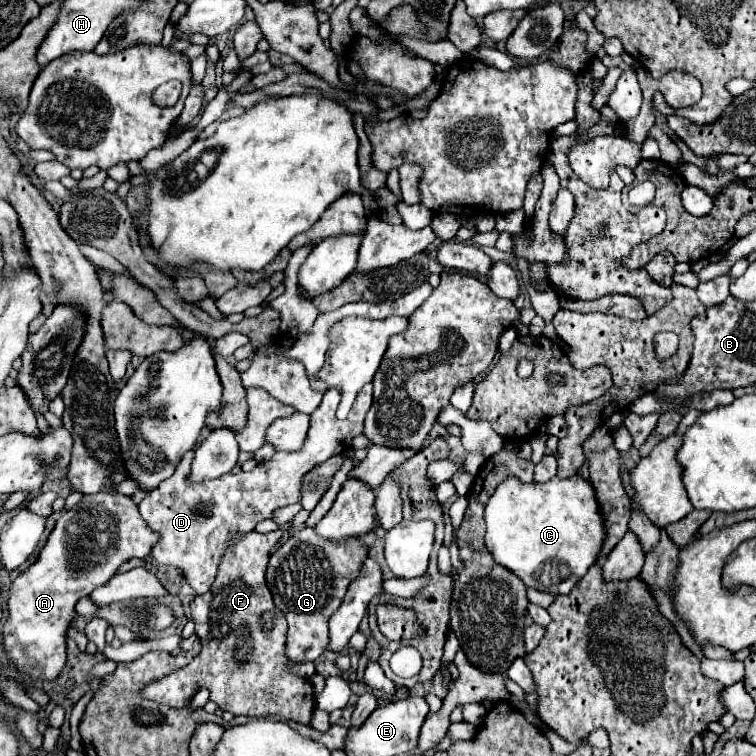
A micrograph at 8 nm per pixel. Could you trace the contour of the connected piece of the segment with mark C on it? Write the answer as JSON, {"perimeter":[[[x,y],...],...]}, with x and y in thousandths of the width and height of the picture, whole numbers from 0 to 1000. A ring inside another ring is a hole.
{"perimeter":[[[757,628],[757,631],[749,631],[749,634],[733,631],[733,634],[722,636],[722,639],[709,639],[709,636],[704,636],[704,639],[690,639],[685,631],[669,631],[669,636],[664,636],[664,639],[656,644],[653,655],[648,657],[648,663],[646,663],[646,668],[643,668],[643,681],[640,681],[640,684],[643,684],[643,724],[646,724],[646,729],[651,731],[651,737],[653,737],[661,747],[667,747],[667,750],[672,750],[677,758],[683,758],[698,776],[709,776],[709,779],[722,782],[722,784],[730,784],[730,787],[754,784],[757,776],[778,758],[780,747],[791,739],[791,734],[794,734],[794,729],[796,729],[796,721],[799,721],[799,716],[802,716],[802,687],[799,687],[799,681],[796,681],[796,676],[794,676],[794,665],[791,665],[791,660],[788,660],[786,644],[783,644],[780,636],[772,634],[770,628]]]}

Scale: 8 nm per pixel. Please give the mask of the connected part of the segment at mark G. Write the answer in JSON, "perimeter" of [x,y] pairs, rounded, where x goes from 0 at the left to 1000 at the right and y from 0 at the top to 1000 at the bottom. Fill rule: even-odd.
{"perimeter":[[[415,700],[386,705],[386,710],[360,731],[352,769],[362,798],[381,819],[378,858],[386,874],[418,874],[434,858],[434,821],[452,798],[463,769],[474,763],[474,753],[484,737],[487,729],[476,716],[468,713],[458,721],[442,721],[442,716],[426,716]]]}

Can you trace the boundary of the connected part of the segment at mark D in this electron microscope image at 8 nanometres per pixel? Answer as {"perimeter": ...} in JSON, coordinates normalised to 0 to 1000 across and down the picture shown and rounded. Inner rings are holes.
{"perimeter":[[[492,507],[481,509],[481,515],[474,520],[463,549],[455,557],[444,552],[450,525],[452,520],[447,515],[431,517],[426,536],[410,549],[413,560],[399,594],[365,599],[365,604],[360,604],[354,612],[341,612],[331,626],[299,626],[294,634],[288,631],[283,636],[270,636],[267,642],[251,642],[246,636],[246,626],[251,626],[257,597],[246,599],[230,628],[212,639],[212,644],[190,657],[183,668],[188,687],[204,705],[212,708],[212,716],[201,724],[201,737],[212,747],[235,750],[243,758],[246,771],[262,787],[272,784],[288,761],[291,742],[304,718],[333,702],[341,689],[357,687],[365,671],[394,665],[402,626],[407,626],[418,612],[455,599],[466,589],[460,581],[479,573],[481,552],[492,536]]]}

